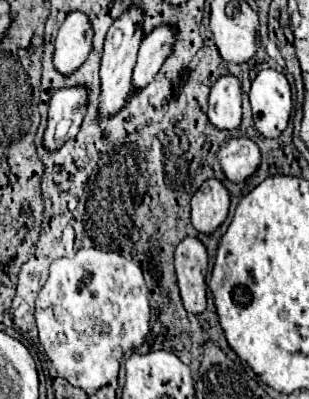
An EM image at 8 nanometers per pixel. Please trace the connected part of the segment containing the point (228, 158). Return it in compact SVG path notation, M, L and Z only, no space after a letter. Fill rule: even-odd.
M236 138L226 142L220 152L218 160L222 166L222 172L232 182L242 182L250 178L258 166L260 166L260 150L258 146L248 138Z

